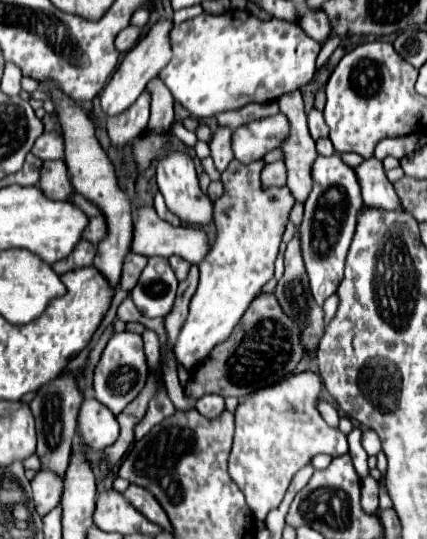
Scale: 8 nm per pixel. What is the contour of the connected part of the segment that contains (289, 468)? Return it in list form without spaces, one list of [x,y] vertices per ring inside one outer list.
[[[302,371],[292,379],[254,391],[252,395],[240,399],[228,471],[246,495],[248,507],[260,521],[266,519],[268,511],[280,505],[294,475],[308,465],[314,455],[326,453],[330,457],[340,457],[348,453],[346,435],[338,427],[330,427],[316,409],[320,393],[322,379],[318,373]]]

